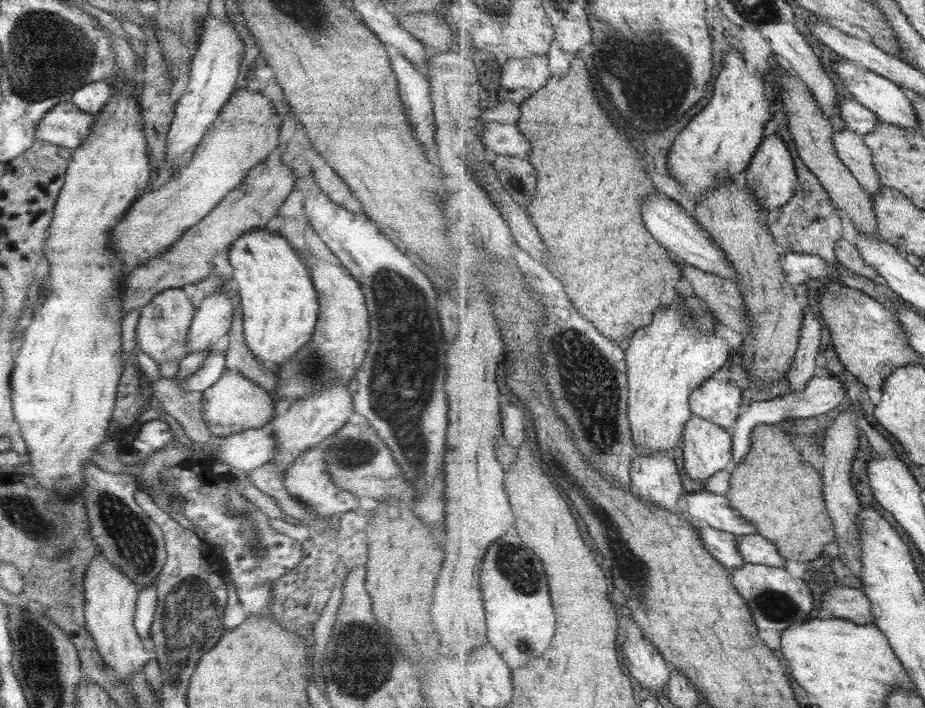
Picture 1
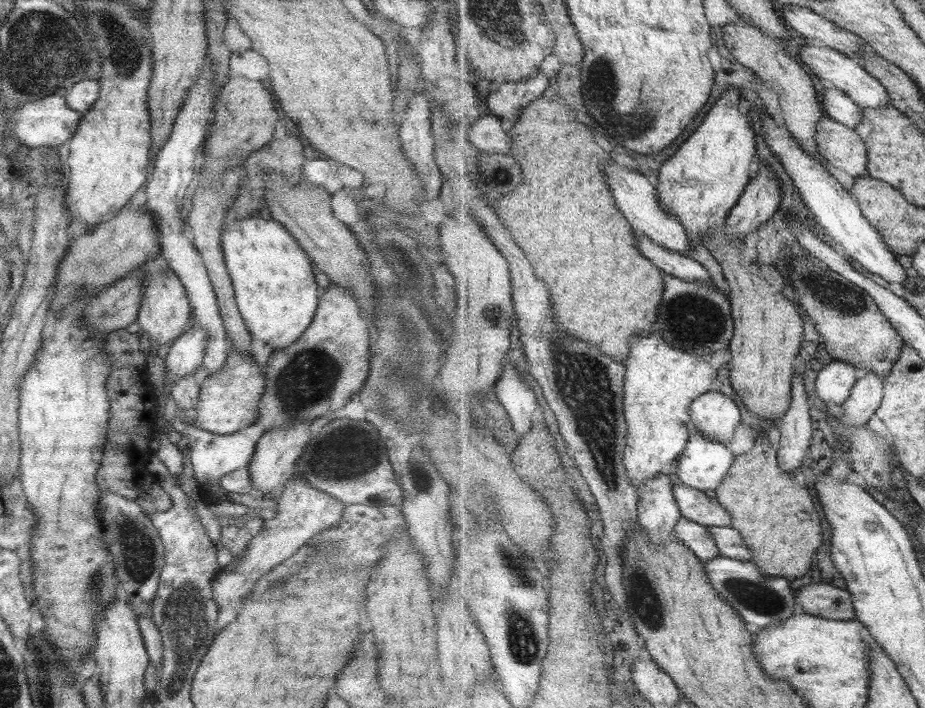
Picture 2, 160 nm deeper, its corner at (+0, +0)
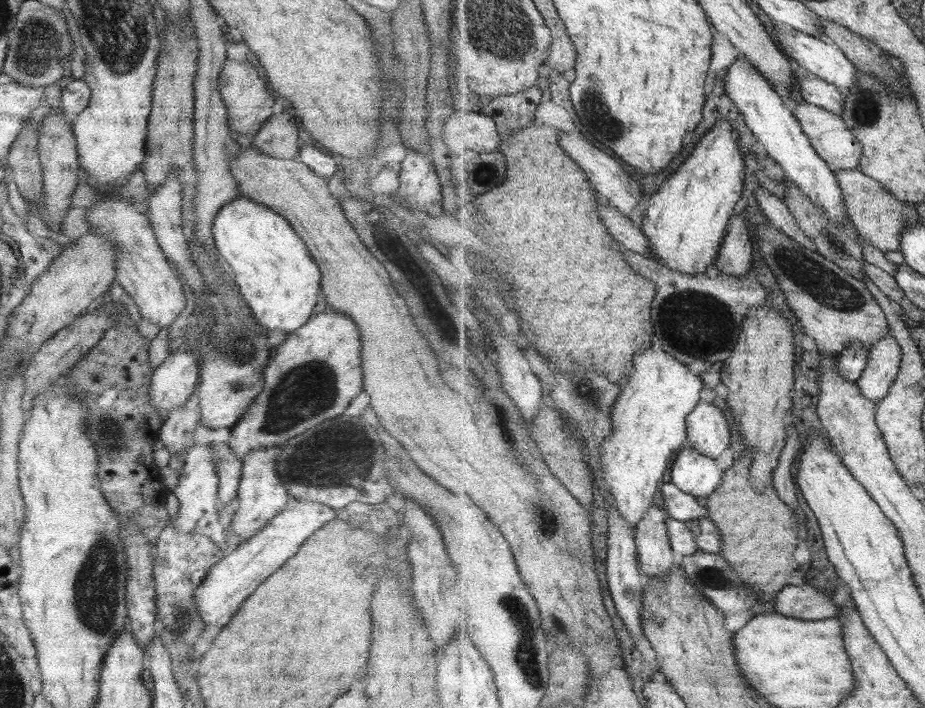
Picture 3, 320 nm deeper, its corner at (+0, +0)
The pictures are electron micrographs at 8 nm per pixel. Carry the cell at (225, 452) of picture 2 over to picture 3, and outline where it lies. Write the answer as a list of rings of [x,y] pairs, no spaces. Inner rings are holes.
[[[210,443],[194,444],[183,454],[182,461],[183,466],[179,470],[177,484],[175,484],[173,490],[169,491],[175,495],[177,505],[179,505],[179,508],[177,508],[179,512],[172,522],[174,531],[179,534],[194,532],[209,538],[217,546],[218,550],[225,553],[228,550],[227,534],[225,531],[227,527],[217,515],[218,497],[216,496],[215,488],[218,484],[218,477],[212,465]]]

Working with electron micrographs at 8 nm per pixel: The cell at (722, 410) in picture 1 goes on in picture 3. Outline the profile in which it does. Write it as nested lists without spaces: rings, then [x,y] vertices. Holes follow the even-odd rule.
[[[701,402],[687,417],[687,446],[709,458],[721,460],[731,444],[731,426],[728,411],[721,410],[712,402]]]

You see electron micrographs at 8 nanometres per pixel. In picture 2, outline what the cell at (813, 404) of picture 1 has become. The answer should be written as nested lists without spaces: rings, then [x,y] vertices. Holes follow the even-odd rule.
[[[830,361],[819,373],[816,389],[828,405],[842,405],[850,398],[857,379],[857,367],[845,361]]]

